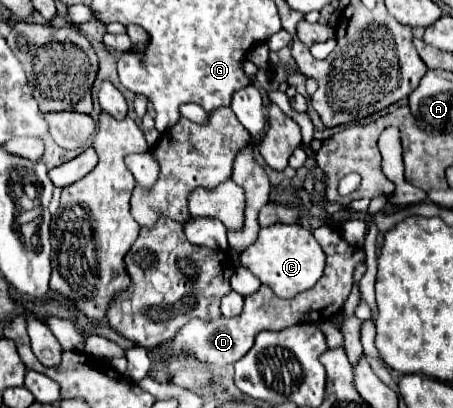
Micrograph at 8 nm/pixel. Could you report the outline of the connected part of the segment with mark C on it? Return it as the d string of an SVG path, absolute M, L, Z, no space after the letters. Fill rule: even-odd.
M272 224L260 228L256 242L240 254L240 260L254 276L260 278L264 286L270 286L276 296L292 298L318 282L326 258L314 234L302 224Z

